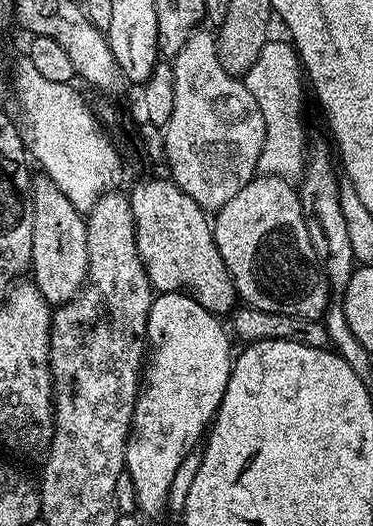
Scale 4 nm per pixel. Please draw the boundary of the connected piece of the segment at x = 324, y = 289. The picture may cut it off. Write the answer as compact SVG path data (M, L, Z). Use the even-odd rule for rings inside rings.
M256 175L214 213L213 231L217 250L235 283L235 295L244 305L273 314L296 315L297 318L313 320L319 320L327 311L333 293L315 255L304 204L292 181L281 176Z

